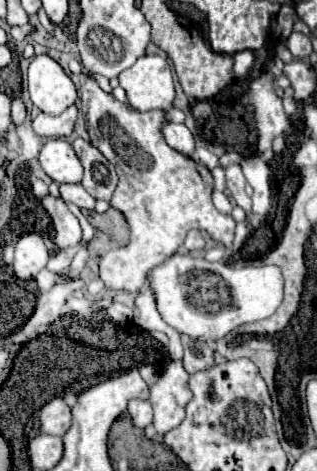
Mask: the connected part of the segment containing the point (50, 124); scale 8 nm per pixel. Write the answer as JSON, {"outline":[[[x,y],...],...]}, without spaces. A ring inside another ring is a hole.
{"outline":[[[71,105],[69,109],[65,109],[61,115],[53,117],[47,113],[39,113],[33,119],[33,129],[39,137],[43,139],[53,139],[53,137],[69,137],[73,133],[75,127],[75,119],[77,119],[77,107]]]}

